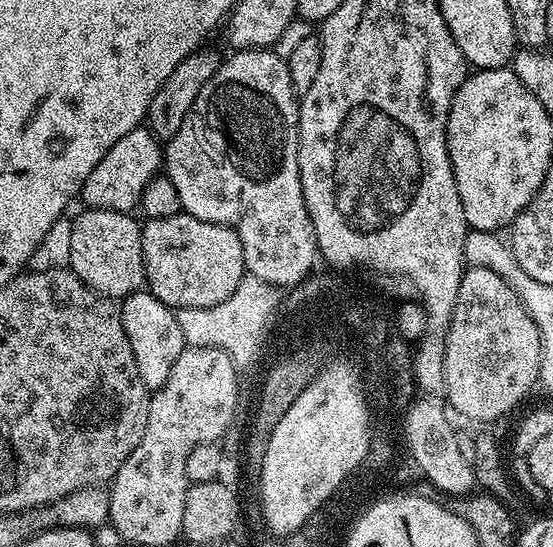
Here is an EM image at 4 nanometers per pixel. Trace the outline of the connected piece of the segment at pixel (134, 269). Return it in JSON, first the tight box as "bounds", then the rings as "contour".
{"bounds":[70,208,146,298],"contour":[[[86,208],[79,216],[73,217],[72,254],[70,255],[70,271],[77,274],[83,282],[101,296],[125,298],[134,292],[143,291],[146,282],[144,270],[144,250],[142,249],[142,224],[134,221],[133,215],[99,208]]]}

